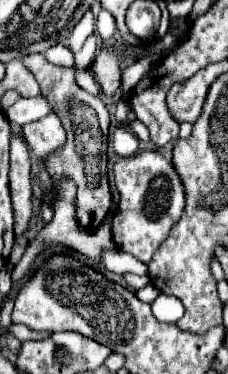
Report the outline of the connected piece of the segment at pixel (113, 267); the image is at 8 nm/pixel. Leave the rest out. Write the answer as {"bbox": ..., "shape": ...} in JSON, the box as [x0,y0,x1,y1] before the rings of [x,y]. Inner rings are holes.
{"bbox":[103,251,147,275],"shape":[[[107,251],[103,265],[107,271],[117,273],[117,275],[125,275],[125,273],[135,273],[135,275],[145,275],[147,273],[147,265],[141,265],[133,259],[133,255],[123,253],[123,251]]]}

